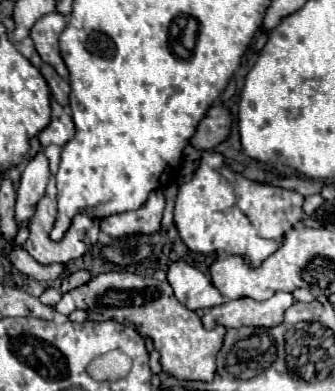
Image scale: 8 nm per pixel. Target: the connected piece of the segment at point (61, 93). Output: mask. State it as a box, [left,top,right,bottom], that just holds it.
[31,54,69,106]

